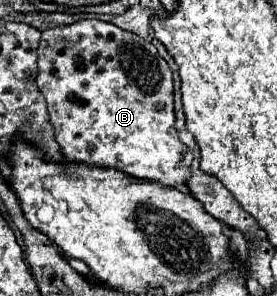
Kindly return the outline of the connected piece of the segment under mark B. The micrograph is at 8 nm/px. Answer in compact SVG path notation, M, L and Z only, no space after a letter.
M95 18L77 20L67 26L55 24L43 30L37 48L37 86L47 100L55 138L67 160L115 168L133 178L157 180L175 188L187 182L193 156L175 130L173 76L149 40Z

